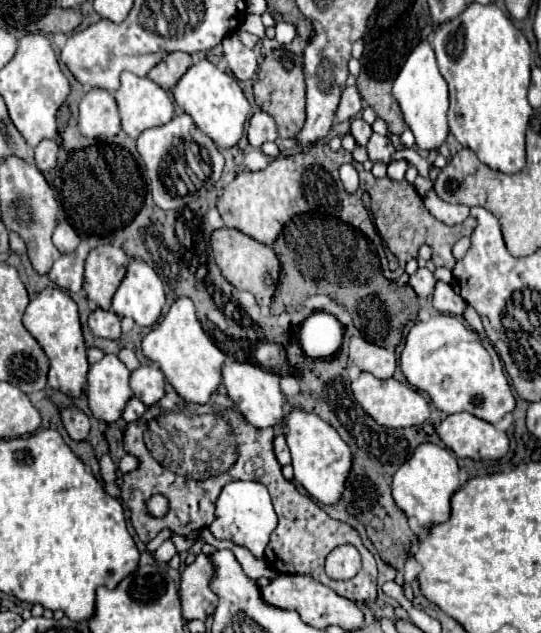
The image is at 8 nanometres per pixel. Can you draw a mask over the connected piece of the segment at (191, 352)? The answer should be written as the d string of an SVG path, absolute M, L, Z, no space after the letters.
M181 296L171 304L163 320L157 322L143 338L143 354L159 364L169 384L187 402L205 404L211 392L215 392L221 384L221 364L225 362L225 354L215 346L213 339L203 332L191 298Z

